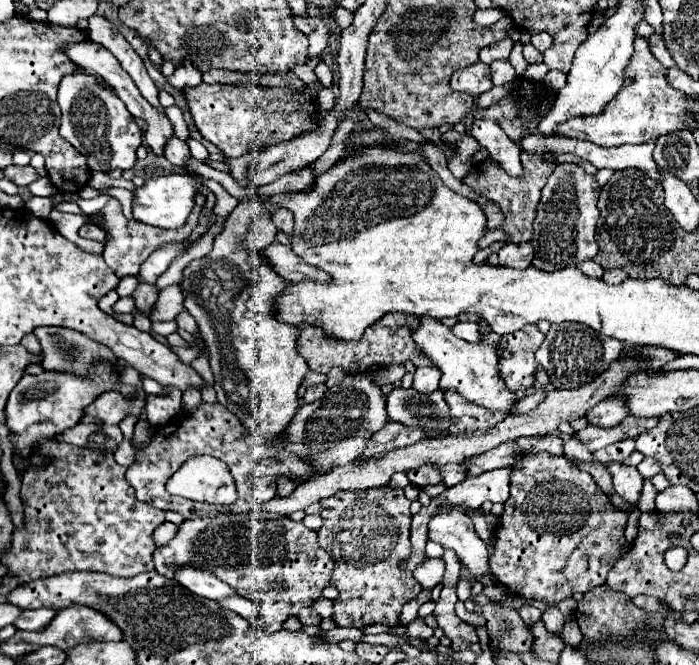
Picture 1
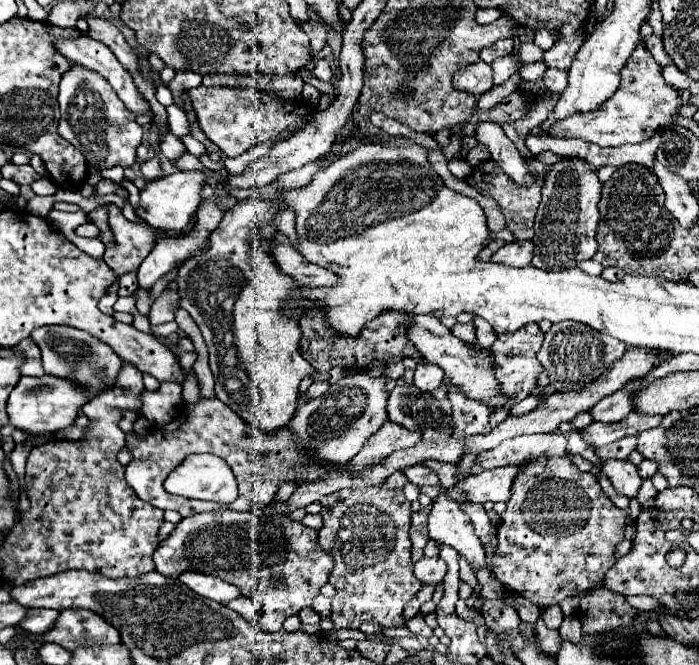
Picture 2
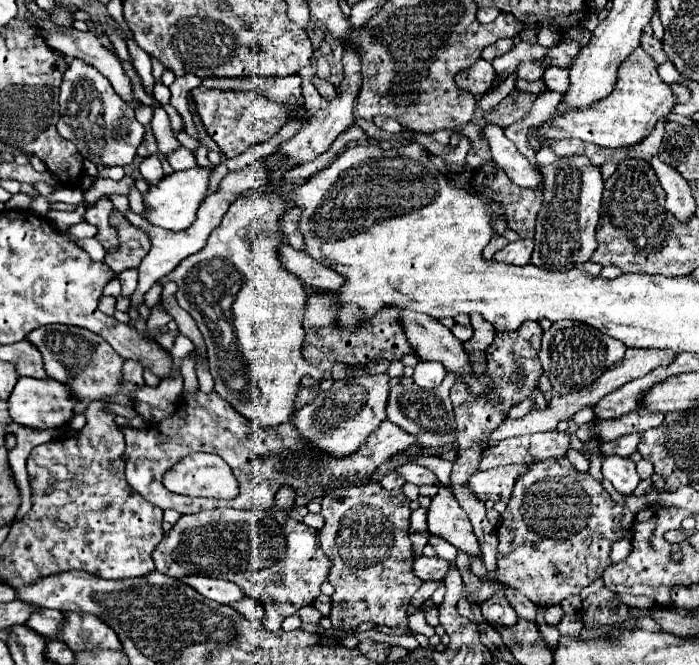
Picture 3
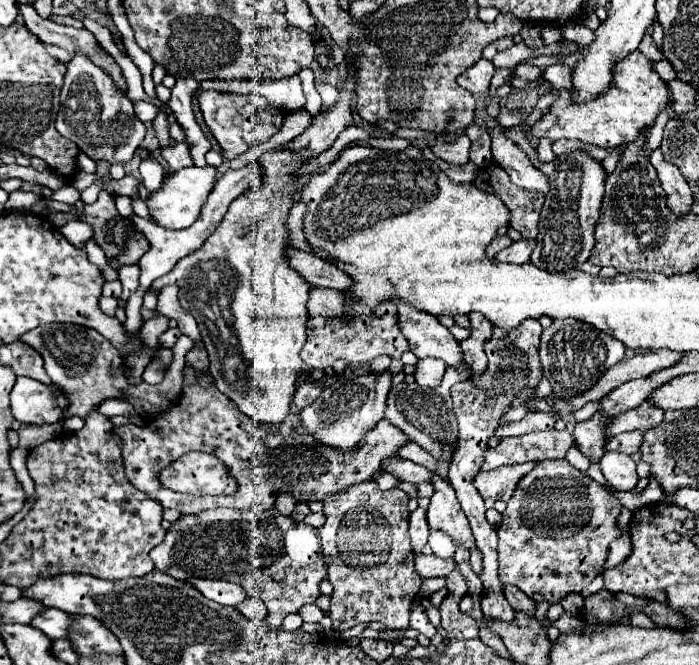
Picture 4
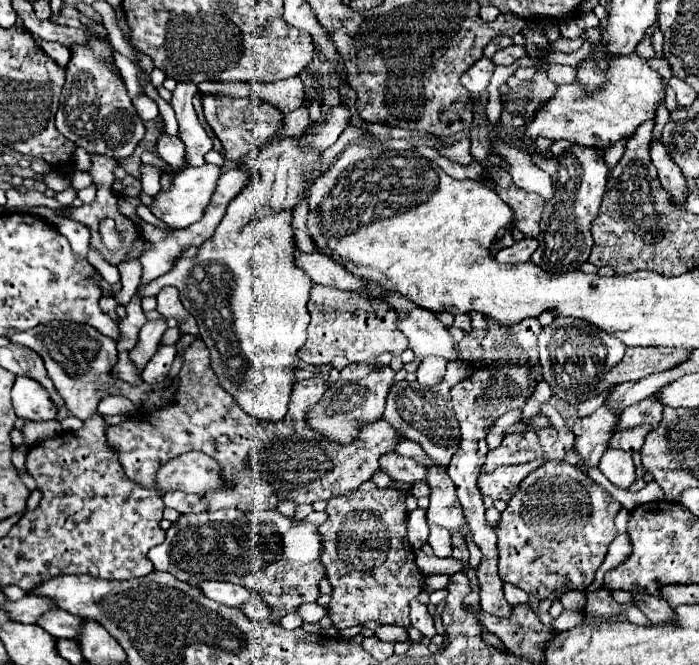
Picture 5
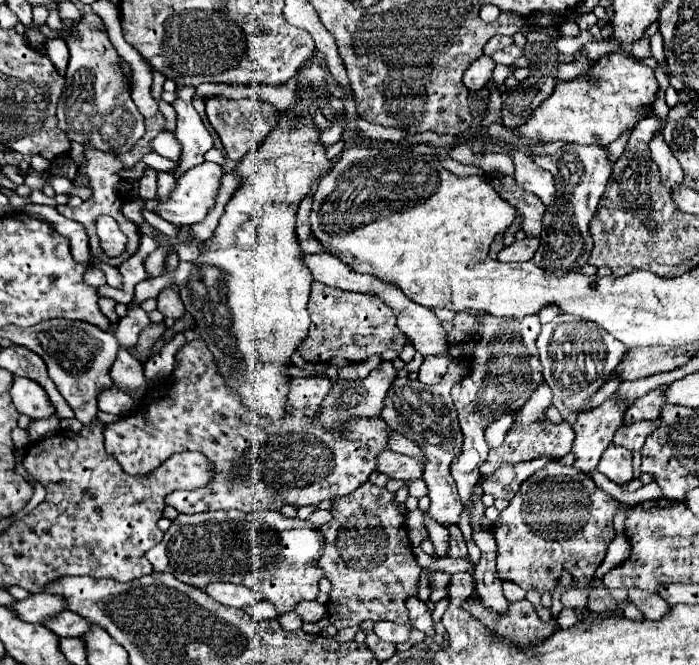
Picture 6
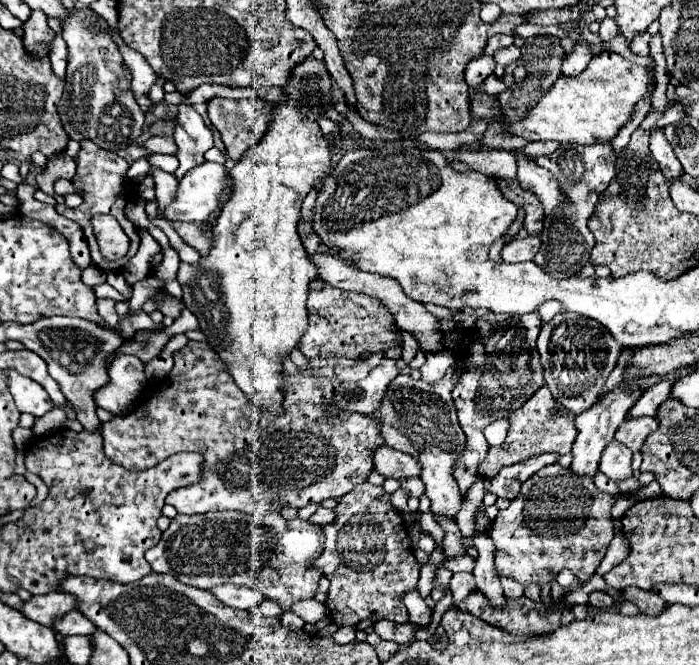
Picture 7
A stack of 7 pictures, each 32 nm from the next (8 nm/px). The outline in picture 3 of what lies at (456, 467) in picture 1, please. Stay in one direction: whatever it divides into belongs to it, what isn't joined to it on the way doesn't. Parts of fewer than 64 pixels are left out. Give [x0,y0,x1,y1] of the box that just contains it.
[416,456,452,484]

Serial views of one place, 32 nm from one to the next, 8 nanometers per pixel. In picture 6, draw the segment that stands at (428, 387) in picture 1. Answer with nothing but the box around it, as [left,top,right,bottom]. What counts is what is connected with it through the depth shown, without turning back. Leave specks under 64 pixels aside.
[418,356,452,384]

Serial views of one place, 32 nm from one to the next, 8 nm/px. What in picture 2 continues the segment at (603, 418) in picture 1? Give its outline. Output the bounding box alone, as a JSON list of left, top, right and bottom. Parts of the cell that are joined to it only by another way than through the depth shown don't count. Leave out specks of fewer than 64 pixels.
[592,382,632,424]

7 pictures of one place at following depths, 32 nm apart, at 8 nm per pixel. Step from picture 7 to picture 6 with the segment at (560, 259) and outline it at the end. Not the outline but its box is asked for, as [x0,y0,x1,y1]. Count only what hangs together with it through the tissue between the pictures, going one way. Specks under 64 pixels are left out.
[532,144,612,276]

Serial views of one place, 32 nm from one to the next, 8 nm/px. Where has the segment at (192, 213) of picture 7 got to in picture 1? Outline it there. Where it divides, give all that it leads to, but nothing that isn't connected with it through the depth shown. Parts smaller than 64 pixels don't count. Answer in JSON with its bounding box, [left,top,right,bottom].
[132,174,198,228]

